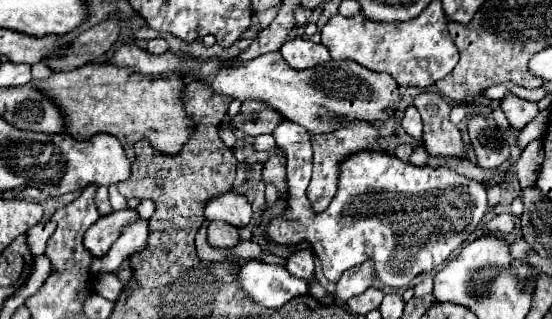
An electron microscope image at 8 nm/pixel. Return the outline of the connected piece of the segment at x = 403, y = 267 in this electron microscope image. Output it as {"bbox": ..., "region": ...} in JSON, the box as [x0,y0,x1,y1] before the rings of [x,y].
{"bbox":[264,121,488,289],"region":[[[286,121],[274,131],[278,145],[282,145],[282,149],[288,155],[288,167],[286,167],[288,203],[282,215],[276,215],[270,219],[268,227],[264,229],[264,239],[276,245],[286,245],[286,247],[308,243],[314,249],[316,257],[320,259],[328,281],[336,283],[344,271],[372,259],[374,277],[378,281],[394,289],[408,287],[416,275],[428,273],[440,263],[444,263],[476,231],[484,213],[488,211],[484,183],[472,181],[448,167],[428,167],[428,165],[416,167],[412,163],[400,161],[398,157],[390,153],[358,151],[354,155],[348,155],[342,161],[338,191],[330,207],[324,211],[324,215],[314,215],[306,199],[306,191],[298,189],[298,181],[308,181],[310,177],[312,155],[304,155],[302,151],[296,151],[296,129],[298,127],[294,123]]]}

